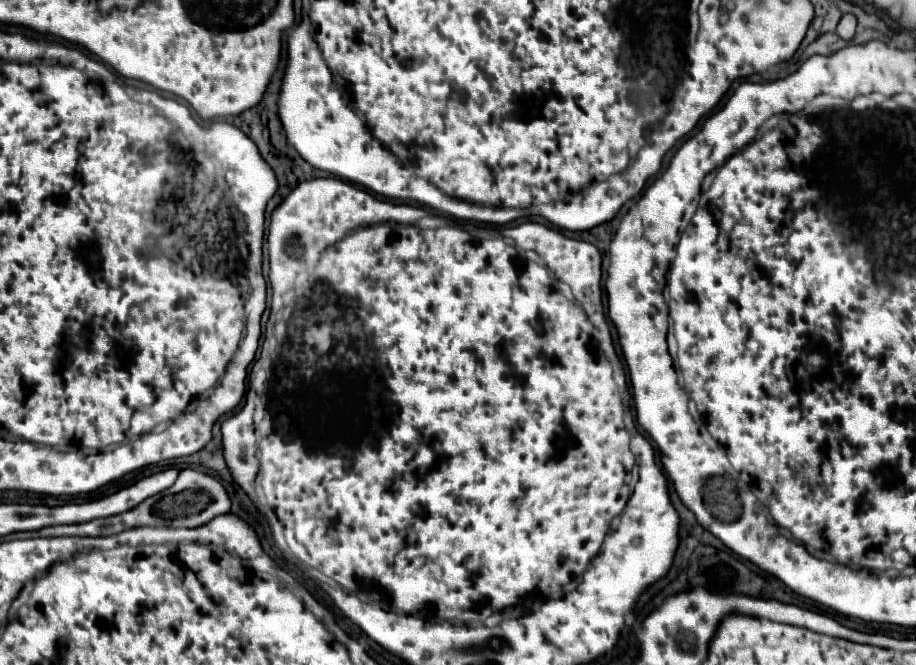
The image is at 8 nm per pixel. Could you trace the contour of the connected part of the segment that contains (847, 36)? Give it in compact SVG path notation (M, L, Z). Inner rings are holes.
M844 15L836 27L836 33L844 39L844 41L850 41L856 33L856 17L854 15Z

